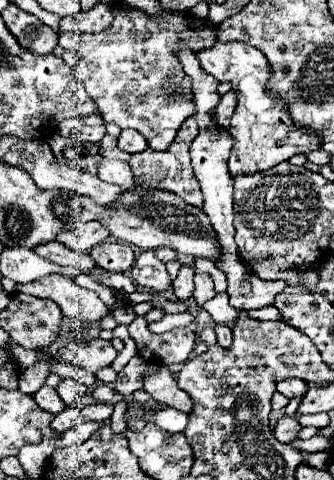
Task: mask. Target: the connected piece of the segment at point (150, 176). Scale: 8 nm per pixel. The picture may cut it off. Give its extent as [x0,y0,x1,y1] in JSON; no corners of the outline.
[130,118,202,208]

